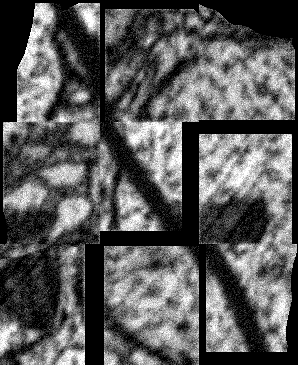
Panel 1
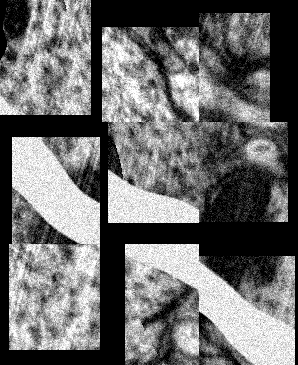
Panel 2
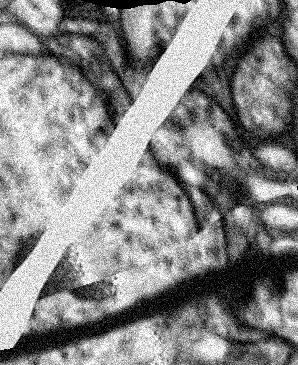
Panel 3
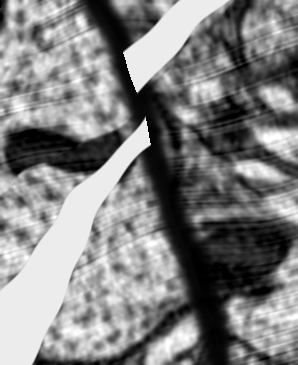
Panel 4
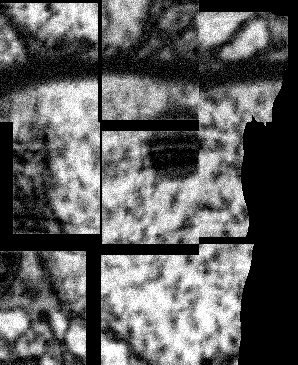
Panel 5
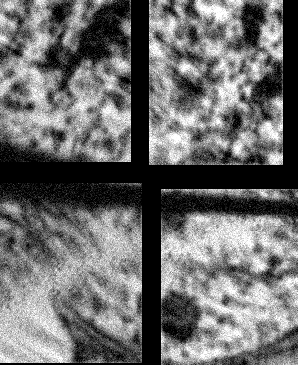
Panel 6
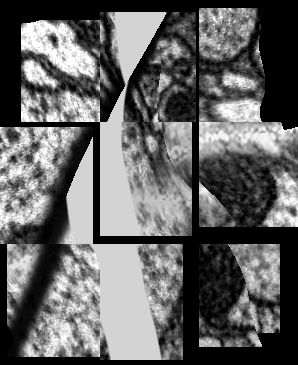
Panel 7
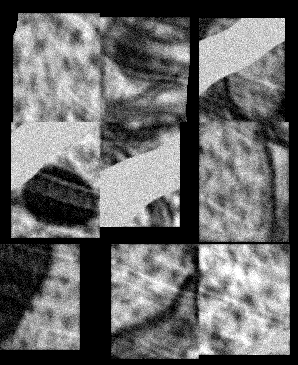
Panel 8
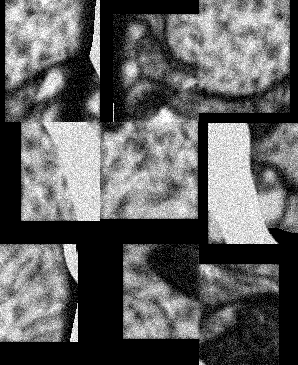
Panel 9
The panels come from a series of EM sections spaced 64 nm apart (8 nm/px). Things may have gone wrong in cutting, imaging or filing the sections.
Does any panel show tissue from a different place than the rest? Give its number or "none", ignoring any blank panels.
6

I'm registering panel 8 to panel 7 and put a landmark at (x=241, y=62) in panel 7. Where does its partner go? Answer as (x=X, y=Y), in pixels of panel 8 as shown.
(x=273, y=121)

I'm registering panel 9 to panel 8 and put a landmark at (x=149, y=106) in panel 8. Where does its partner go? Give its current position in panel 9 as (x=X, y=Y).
(x=271, y=277)

